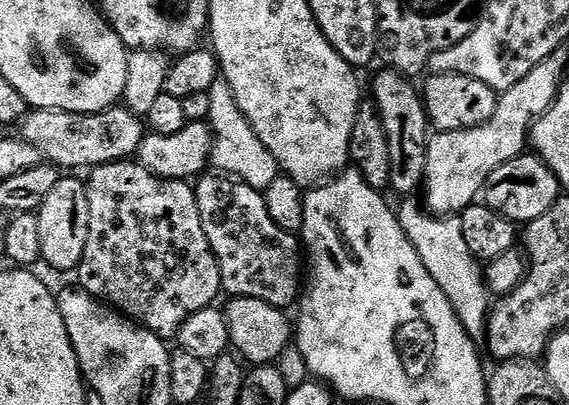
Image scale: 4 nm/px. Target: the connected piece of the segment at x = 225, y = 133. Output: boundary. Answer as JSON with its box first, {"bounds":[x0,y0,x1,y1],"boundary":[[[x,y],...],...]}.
{"bounds":[207,79,274,191],"boundary":[[[224,79],[216,81],[208,94],[210,95],[210,115],[207,124],[212,126],[212,135],[215,138],[212,142],[211,168],[221,174],[231,175],[261,191],[270,187],[274,176],[271,153],[262,140],[255,135],[254,129],[239,110],[230,83]]]}

